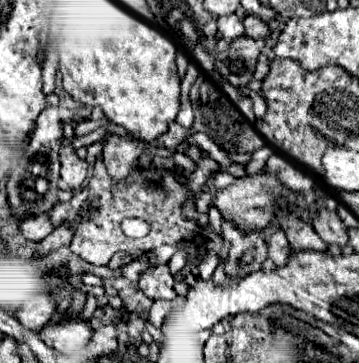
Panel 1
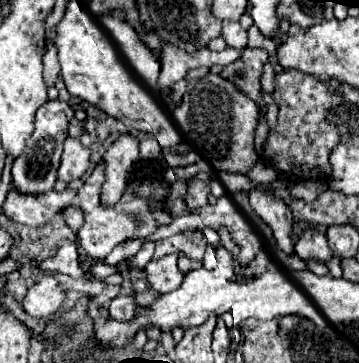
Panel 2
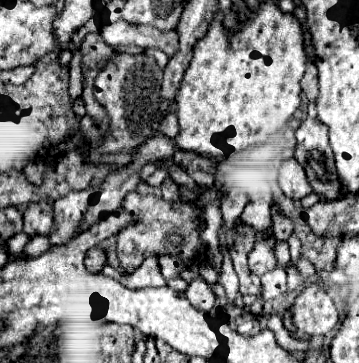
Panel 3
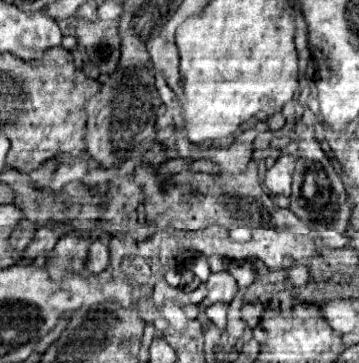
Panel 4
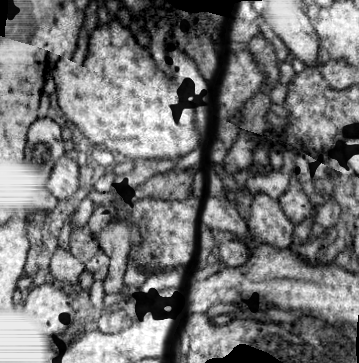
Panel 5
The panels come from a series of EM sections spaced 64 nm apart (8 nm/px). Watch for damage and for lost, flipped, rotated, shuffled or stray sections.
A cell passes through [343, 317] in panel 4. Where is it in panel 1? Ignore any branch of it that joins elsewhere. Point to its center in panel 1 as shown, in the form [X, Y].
[33, 313]

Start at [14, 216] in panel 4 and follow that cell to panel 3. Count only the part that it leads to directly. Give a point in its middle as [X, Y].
[10, 221]

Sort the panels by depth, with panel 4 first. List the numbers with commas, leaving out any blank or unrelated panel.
4, 1, 2, 3, 5

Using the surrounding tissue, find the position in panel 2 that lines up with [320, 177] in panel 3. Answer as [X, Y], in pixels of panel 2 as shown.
[44, 160]

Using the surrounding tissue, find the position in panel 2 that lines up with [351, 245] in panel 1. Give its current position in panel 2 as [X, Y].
[339, 269]

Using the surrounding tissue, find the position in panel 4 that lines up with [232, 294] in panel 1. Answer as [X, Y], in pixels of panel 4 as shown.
[145, 301]

